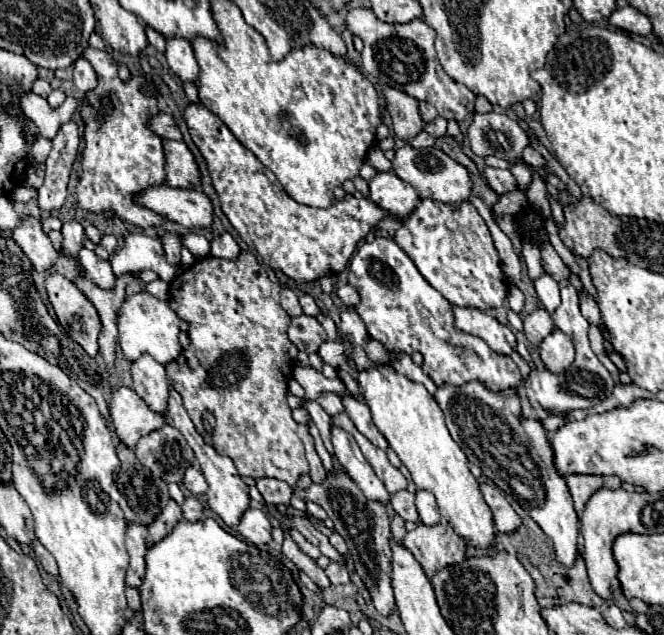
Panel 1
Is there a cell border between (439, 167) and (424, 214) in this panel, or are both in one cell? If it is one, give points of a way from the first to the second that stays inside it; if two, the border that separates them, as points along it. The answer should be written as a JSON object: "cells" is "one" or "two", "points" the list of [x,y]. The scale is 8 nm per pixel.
{"cells":"two","points":[[421,199],[430,199],[438,202],[443,202],[444,204],[453,204],[456,206],[459,206],[459,203],[469,201]]}

